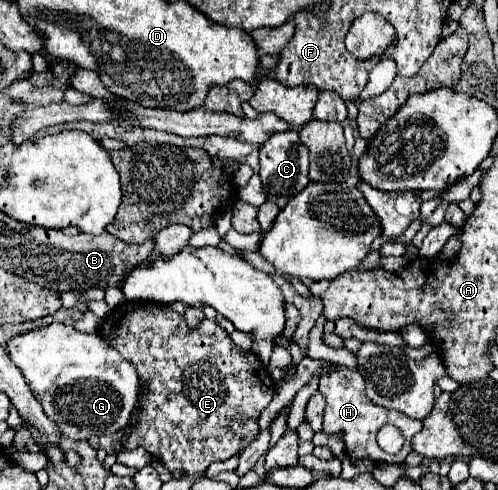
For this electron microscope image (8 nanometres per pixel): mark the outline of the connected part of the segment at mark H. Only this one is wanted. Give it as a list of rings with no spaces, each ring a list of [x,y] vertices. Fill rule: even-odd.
[[[336,365],[328,375],[320,377],[320,393],[326,399],[326,409],[324,409],[324,431],[326,433],[342,433],[342,439],[346,443],[346,455],[350,459],[370,459],[374,463],[404,463],[406,455],[412,451],[412,437],[422,429],[422,421],[414,421],[406,417],[400,411],[392,409],[380,409],[372,405],[364,397],[364,379],[356,369],[348,369],[344,365]],[[392,423],[404,433],[404,447],[396,455],[388,455],[382,451],[376,443],[376,433],[380,431],[382,425]]]

